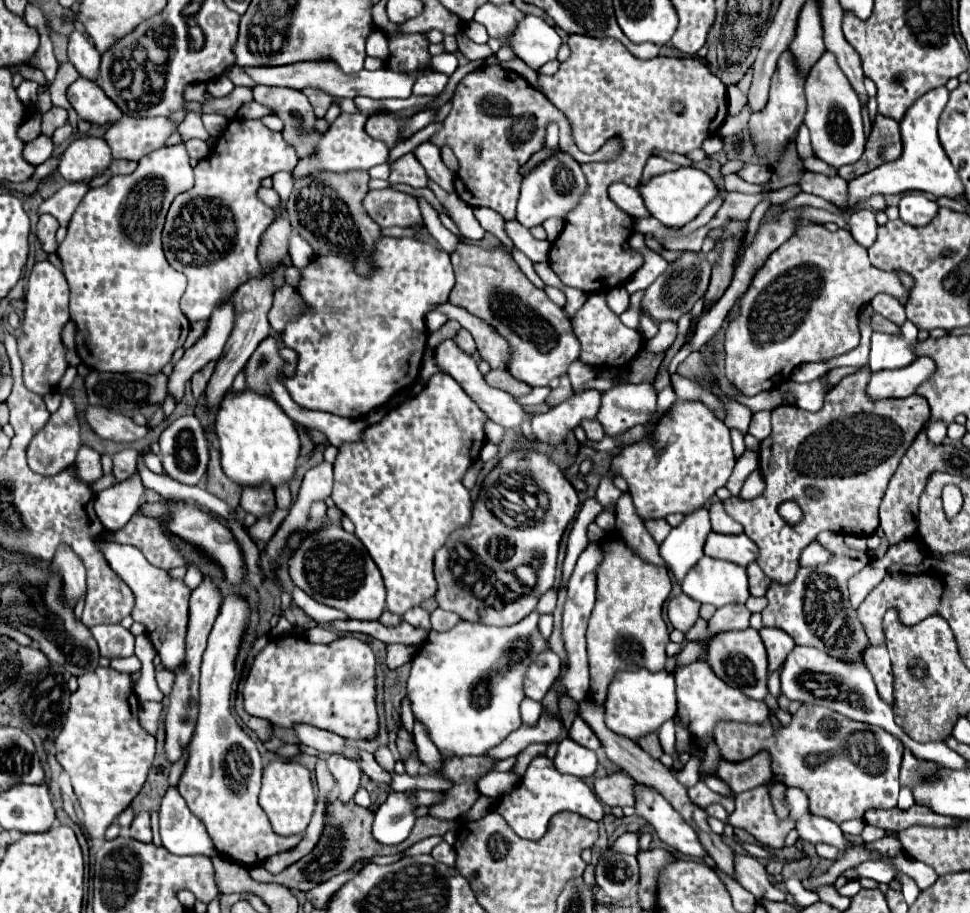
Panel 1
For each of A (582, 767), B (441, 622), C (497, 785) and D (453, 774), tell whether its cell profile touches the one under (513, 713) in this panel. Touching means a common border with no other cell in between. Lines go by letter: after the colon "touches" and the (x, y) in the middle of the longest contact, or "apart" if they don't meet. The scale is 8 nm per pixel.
A: apart
B: touches (445, 629)
C: apart
D: touches (464, 756)

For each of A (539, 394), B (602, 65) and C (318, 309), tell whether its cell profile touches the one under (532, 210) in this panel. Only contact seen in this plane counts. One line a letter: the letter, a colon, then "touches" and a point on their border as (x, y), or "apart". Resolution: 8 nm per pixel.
A: apart
B: touches (584, 192)
C: apart

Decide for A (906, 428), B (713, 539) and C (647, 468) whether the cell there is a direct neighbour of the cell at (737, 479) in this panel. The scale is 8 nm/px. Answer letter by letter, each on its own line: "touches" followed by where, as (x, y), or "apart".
A: touches (758, 460)
B: apart
C: touches (731, 471)

